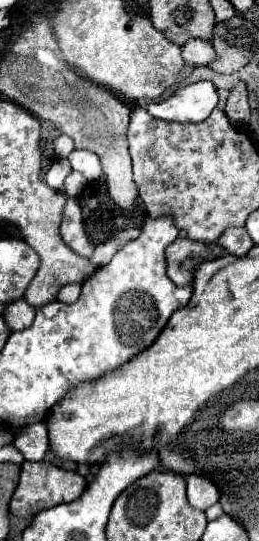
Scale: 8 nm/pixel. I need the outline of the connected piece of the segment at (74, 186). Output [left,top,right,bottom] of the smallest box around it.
[63,171,87,197]

